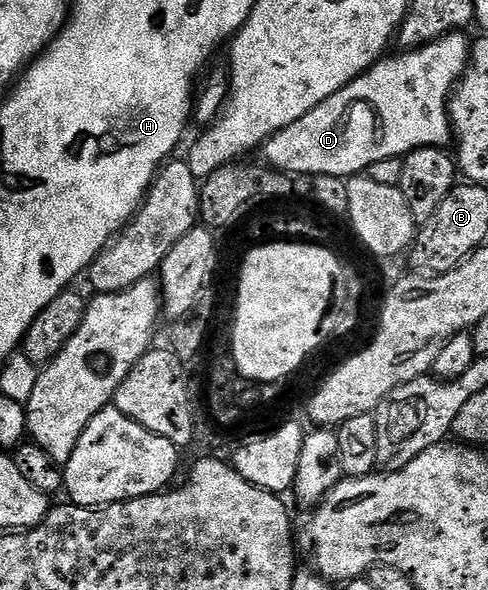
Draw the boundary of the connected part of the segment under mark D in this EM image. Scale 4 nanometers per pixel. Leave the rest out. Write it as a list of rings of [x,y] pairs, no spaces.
[[[461,30],[448,32],[438,40],[422,43],[420,48],[402,51],[401,57],[390,55],[379,60],[360,79],[352,80],[348,87],[319,102],[319,106],[315,106],[315,110],[305,114],[299,122],[291,122],[291,126],[266,140],[263,145],[264,163],[270,169],[293,176],[352,178],[368,173],[369,167],[375,162],[383,162],[383,158],[404,158],[416,148],[445,146],[448,140],[450,143],[449,98],[471,63],[471,40],[465,35]]]

